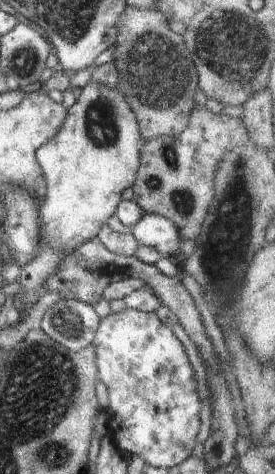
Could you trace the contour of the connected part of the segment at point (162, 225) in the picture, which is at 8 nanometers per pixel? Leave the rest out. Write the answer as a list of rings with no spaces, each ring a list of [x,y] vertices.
[[[146,213],[133,226],[131,233],[138,245],[155,248],[162,256],[173,257],[180,252],[180,242],[177,224],[169,218]]]

